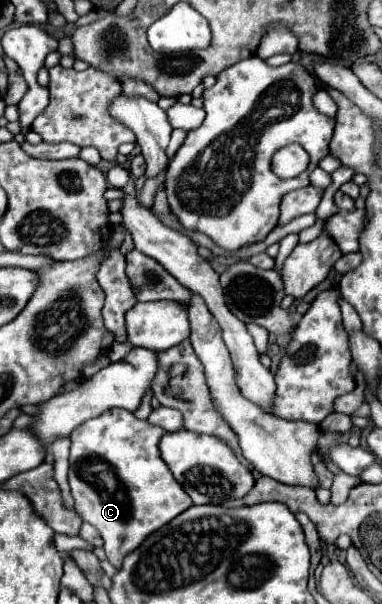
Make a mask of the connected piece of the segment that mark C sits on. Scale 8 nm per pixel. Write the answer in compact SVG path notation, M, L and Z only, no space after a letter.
M107 409L101 415L81 423L71 433L71 455L69 455L69 485L75 499L75 511L85 521L91 523L105 541L107 559L119 569L125 555L135 551L153 531L169 523L173 517L191 507L189 495L177 485L175 477L169 473L165 461L159 455L159 441L165 435L161 427L137 419L127 409Z

